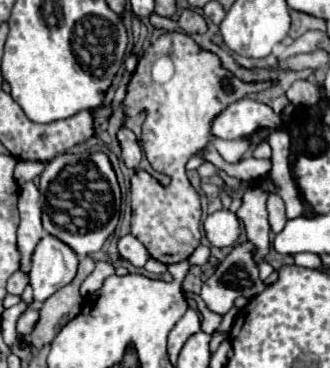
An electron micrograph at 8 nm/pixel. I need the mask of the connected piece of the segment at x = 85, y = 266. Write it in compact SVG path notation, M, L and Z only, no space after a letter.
M83 258L79 260L79 270L77 270L77 276L67 284L63 286L61 290L57 290L51 298L47 298L43 302L43 308L41 308L41 318L35 326L35 330L31 332L29 340L35 348L41 348L45 344L49 344L57 330L61 328L63 324L63 318L71 312L69 308L81 308L81 296L79 296L79 286L81 282L93 272L95 268L95 262L93 258Z

